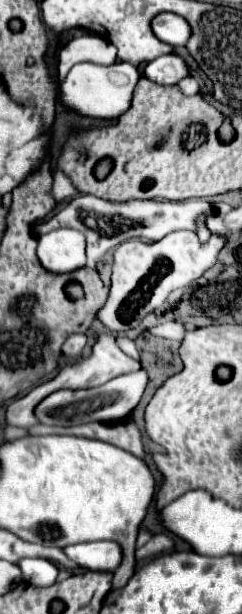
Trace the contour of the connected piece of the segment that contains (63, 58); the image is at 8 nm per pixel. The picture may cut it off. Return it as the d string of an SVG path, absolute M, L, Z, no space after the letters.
M82 36L70 40L64 48L58 50L58 82L62 82L68 70L78 62L110 66L116 62L116 48L102 36Z

